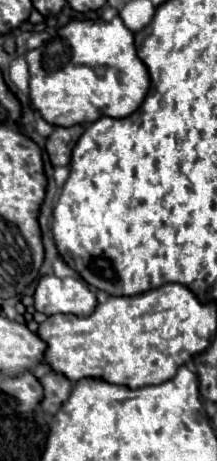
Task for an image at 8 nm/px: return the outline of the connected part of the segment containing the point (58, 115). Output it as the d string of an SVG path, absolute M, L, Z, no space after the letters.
M119 16L103 26L97 26L93 20L71 20L53 40L45 42L37 50L29 50L27 62L31 72L31 102L41 112L43 120L53 126L67 128L85 124L101 114L125 118L141 106L149 90L149 72L137 58L133 32L121 22Z

